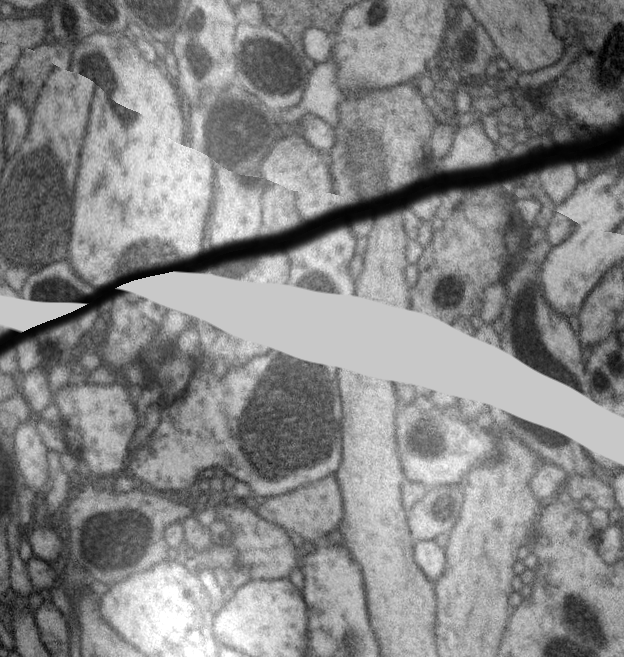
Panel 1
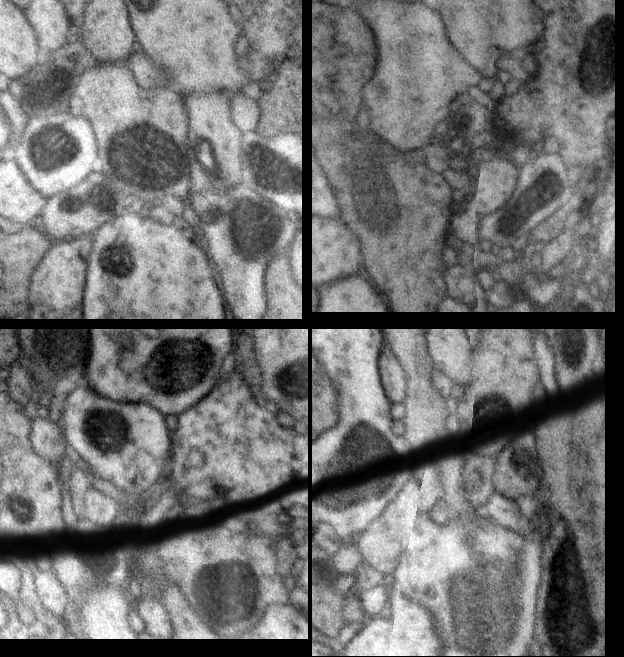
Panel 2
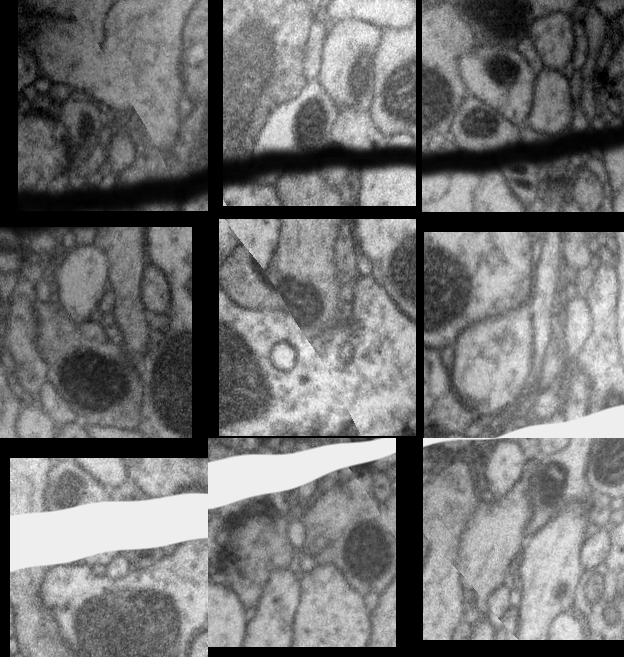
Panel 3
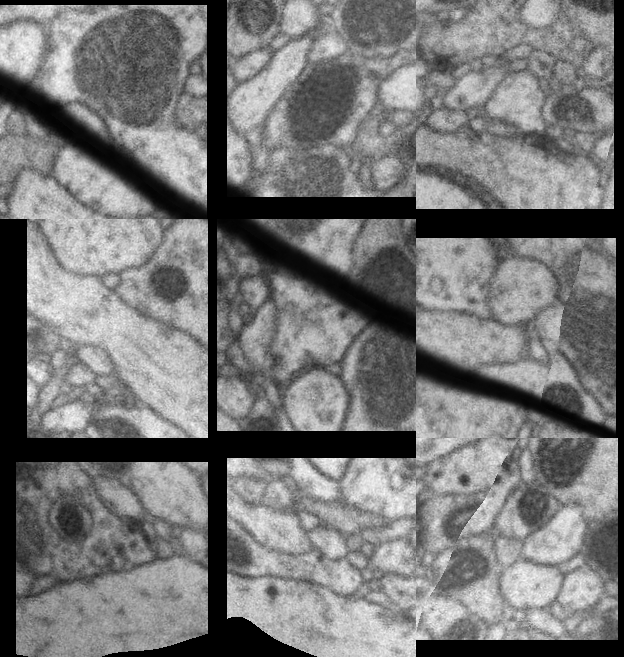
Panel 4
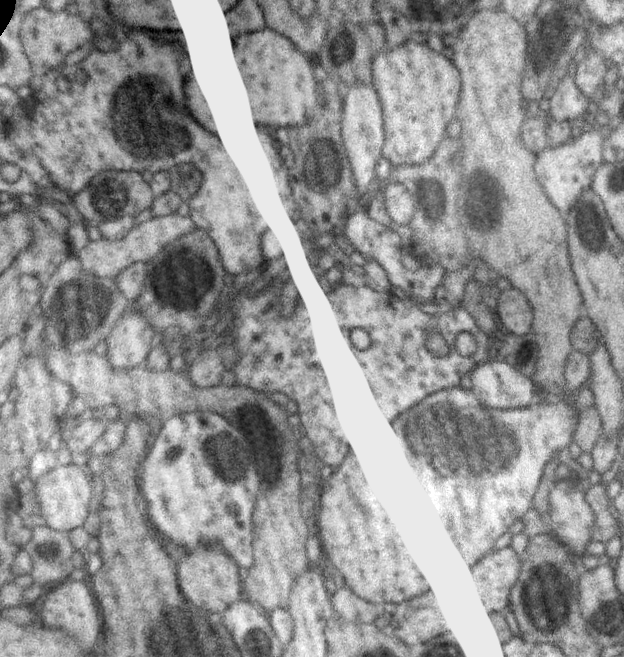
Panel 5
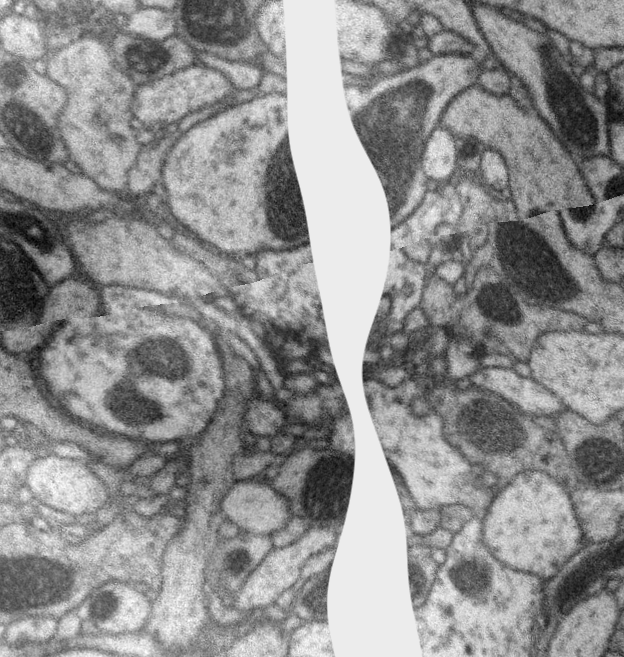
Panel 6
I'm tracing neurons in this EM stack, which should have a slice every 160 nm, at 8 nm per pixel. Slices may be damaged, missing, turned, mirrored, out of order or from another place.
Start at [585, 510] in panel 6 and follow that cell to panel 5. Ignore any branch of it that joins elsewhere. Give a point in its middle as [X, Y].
[307, 34]

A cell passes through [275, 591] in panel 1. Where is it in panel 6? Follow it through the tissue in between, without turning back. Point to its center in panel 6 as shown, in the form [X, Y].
[530, 528]

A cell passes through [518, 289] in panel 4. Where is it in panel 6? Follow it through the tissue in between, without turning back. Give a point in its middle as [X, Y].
[70, 309]

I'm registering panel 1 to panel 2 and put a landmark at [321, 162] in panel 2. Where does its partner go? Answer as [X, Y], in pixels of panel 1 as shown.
[308, 66]

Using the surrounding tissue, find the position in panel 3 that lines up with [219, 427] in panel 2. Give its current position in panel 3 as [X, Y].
[400, 355]

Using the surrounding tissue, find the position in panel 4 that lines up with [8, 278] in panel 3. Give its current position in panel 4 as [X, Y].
[430, 31]

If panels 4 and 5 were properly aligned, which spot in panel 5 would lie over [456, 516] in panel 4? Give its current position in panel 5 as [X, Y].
[546, 578]

